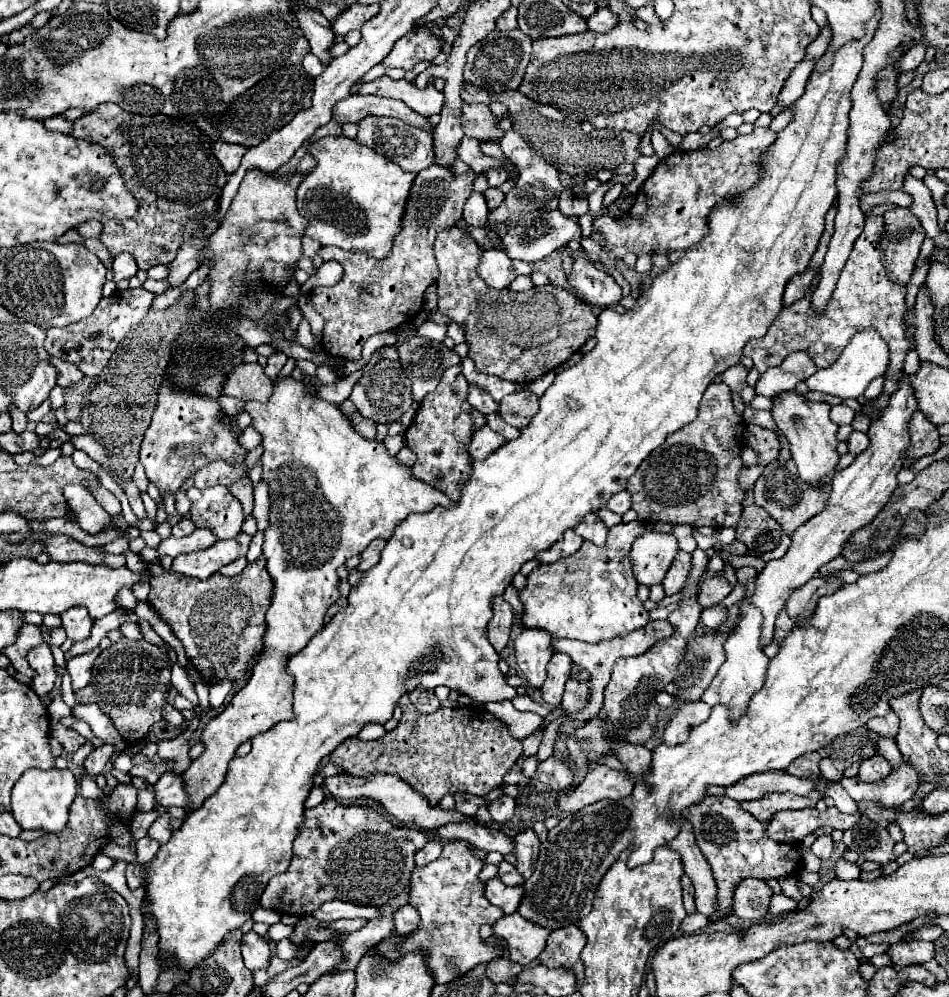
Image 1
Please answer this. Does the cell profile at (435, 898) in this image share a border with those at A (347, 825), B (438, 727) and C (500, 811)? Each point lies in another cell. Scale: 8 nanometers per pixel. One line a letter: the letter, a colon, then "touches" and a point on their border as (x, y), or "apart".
A: touches (410, 878)
B: apart
C: apart

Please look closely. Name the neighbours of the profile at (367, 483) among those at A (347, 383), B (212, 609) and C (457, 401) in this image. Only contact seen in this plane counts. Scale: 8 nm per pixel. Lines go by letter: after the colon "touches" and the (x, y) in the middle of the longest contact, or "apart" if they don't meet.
A: touches (324, 398)
B: touches (265, 613)
C: touches (431, 486)

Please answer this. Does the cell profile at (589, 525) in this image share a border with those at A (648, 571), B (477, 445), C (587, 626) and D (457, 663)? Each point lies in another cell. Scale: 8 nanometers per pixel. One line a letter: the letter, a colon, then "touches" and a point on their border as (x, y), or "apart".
A: apart
B: apart
C: touches (598, 544)
D: touches (583, 518)

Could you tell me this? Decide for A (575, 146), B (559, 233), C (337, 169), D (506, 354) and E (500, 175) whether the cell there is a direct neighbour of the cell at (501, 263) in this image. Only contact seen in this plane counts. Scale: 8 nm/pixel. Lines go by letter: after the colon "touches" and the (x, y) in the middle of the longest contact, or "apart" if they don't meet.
A: apart
B: touches (517, 259)
C: apart
D: touches (481, 277)
E: apart

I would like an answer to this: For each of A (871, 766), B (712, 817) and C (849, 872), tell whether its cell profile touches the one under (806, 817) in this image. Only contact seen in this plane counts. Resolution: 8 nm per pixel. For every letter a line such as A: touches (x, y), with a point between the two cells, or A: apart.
A: apart
B: touches (776, 840)
C: apart

